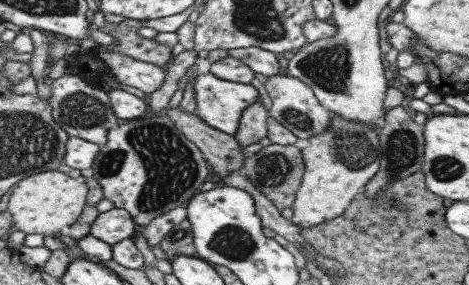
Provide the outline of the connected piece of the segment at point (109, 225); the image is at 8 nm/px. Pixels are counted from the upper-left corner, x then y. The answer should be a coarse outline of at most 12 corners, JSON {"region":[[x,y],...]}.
{"region":[[126,210],[96,216],[88,234],[107,245],[133,238],[137,228]]}

